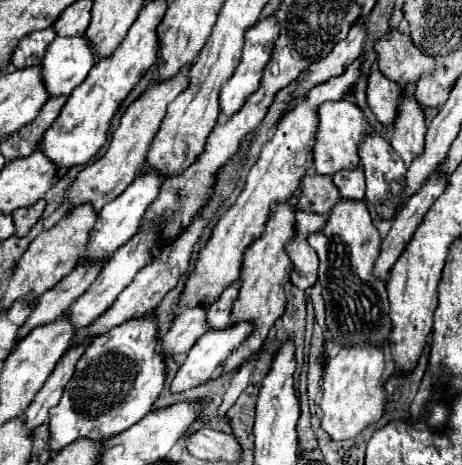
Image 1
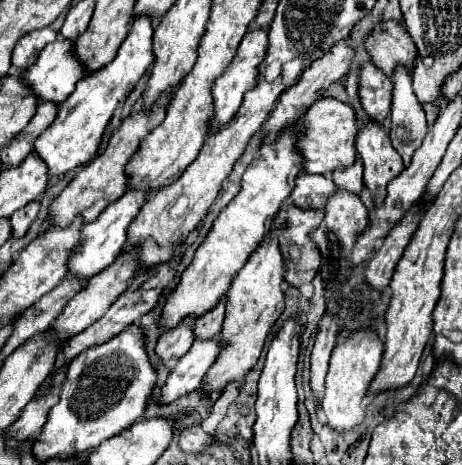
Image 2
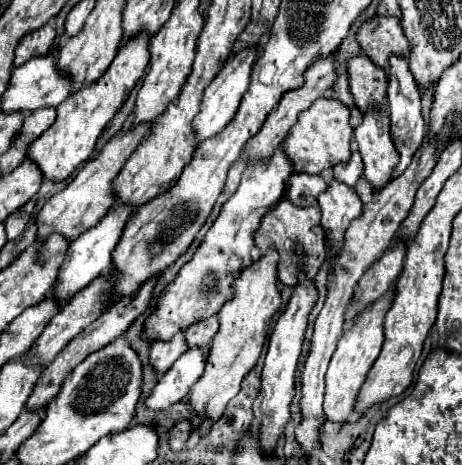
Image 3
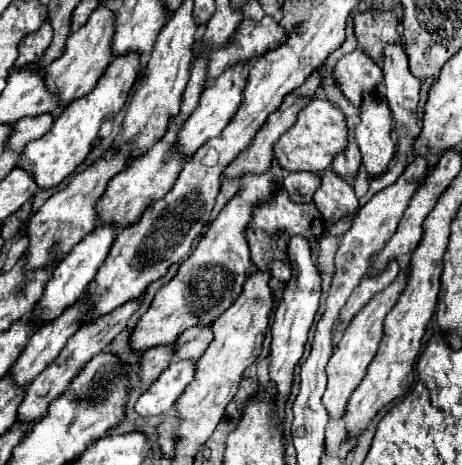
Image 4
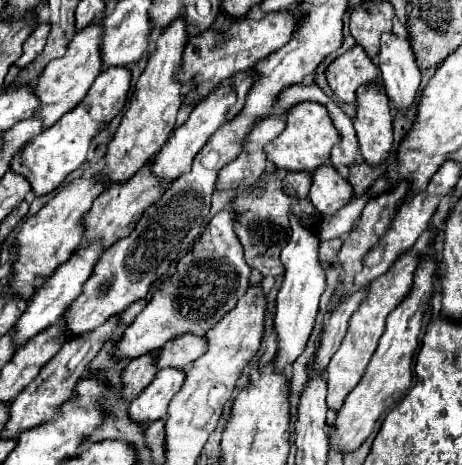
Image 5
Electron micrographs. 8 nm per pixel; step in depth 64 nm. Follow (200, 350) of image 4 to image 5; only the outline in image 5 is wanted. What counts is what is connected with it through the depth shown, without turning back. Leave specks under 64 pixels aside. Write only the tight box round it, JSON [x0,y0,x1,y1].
[158,334,208,368]

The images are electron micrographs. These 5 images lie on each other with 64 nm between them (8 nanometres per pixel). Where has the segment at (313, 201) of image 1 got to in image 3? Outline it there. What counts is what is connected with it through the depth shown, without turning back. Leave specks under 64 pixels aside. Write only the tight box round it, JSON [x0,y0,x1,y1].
[288,172,326,208]

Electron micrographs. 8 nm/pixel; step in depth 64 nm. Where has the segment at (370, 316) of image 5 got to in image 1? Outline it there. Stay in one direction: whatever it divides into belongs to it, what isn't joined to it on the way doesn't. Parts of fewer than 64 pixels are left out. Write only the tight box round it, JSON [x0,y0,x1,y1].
[320,346,388,440]

